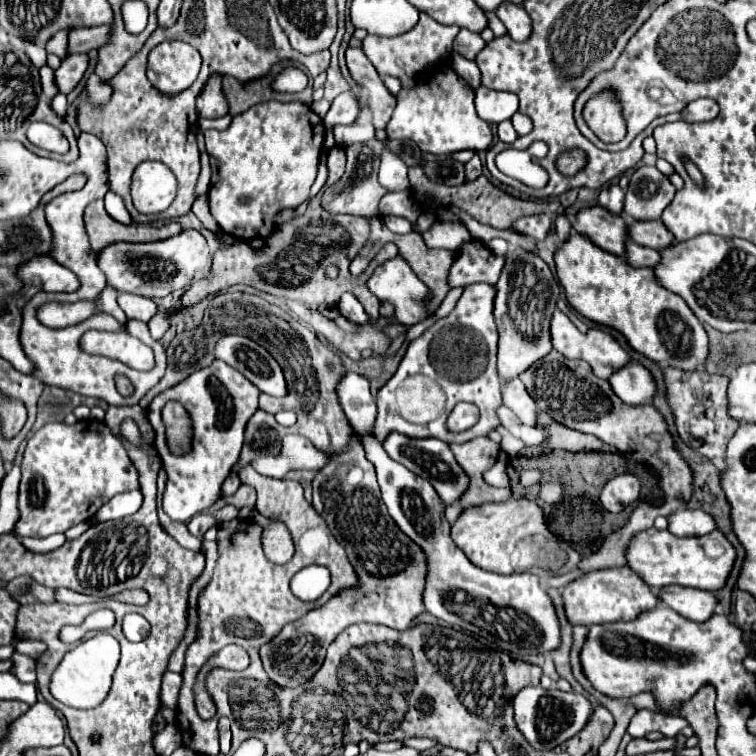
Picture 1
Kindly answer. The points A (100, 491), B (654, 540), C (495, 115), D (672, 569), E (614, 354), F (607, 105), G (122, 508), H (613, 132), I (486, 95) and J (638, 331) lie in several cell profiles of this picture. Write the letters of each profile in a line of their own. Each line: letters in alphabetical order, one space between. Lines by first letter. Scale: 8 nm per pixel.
A
B D
C I
E
F H
G
J

